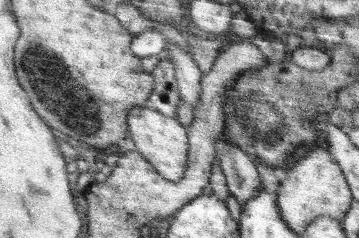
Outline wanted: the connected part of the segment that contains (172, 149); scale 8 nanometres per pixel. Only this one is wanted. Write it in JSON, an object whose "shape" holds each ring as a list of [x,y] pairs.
{"shape":[[[141,106],[130,113],[131,139],[137,151],[148,160],[159,174],[169,181],[179,181],[186,173],[187,167],[187,133],[181,123],[169,119],[165,114],[150,107]]]}

